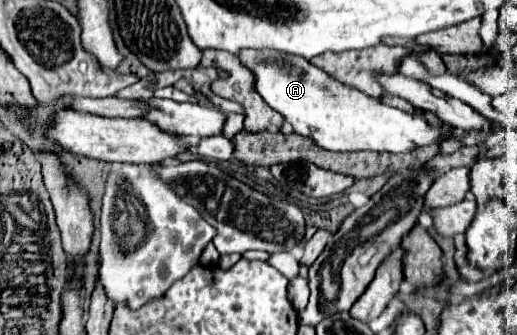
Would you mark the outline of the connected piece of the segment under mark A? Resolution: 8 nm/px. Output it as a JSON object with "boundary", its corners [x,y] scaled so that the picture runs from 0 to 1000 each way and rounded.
{"boundary":[[[470,146],[462,158],[470,194],[489,206],[497,236],[497,272],[524,325],[544,337],[555,379],[578,403],[605,409],[605,421],[640,451],[752,451],[776,457],[814,433],[830,433],[853,409],[849,379],[834,379],[810,343],[791,343],[772,325],[756,325],[733,296],[710,290],[691,266],[679,266],[605,200],[598,182],[574,164],[540,158],[524,146],[489,152]]]}

